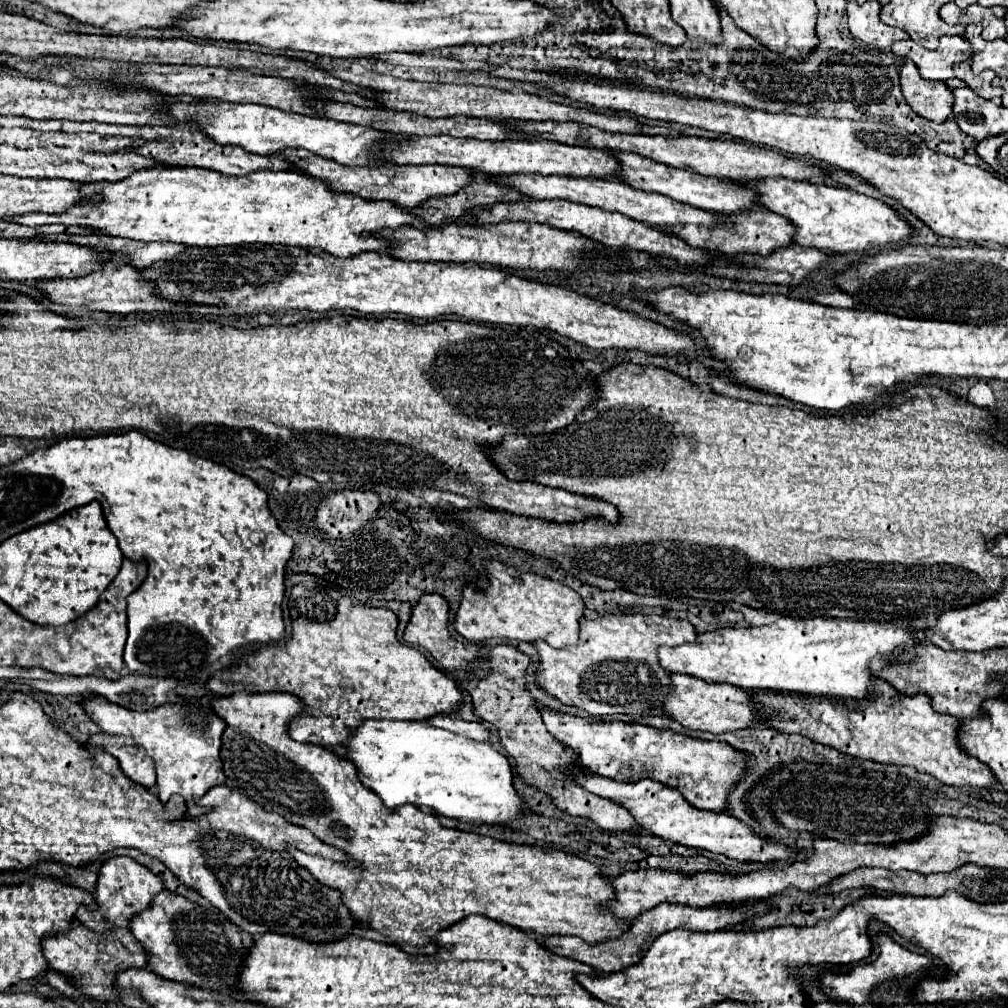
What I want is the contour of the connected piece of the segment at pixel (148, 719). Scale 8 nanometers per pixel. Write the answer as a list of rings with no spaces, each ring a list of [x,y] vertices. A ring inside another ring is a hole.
[[[201,687],[187,689],[177,695],[177,701],[187,703],[167,703],[149,711],[129,711],[121,705],[109,703],[101,697],[89,697],[83,701],[89,717],[101,727],[101,731],[109,735],[125,735],[133,737],[133,741],[145,749],[145,753],[153,759],[157,771],[157,789],[159,799],[166,803],[173,793],[183,795],[187,803],[185,817],[197,817],[211,811],[211,807],[201,807],[195,803],[207,789],[225,783],[223,763],[219,757],[221,749],[221,733],[225,723],[209,709],[209,699],[213,695],[203,691]],[[93,713],[93,715],[91,715]]]

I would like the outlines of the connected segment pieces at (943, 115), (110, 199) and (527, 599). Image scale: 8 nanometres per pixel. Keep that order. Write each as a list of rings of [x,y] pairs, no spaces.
[[[911,61],[901,65],[901,91],[917,115],[935,123],[951,117],[953,91],[943,81],[925,81]]]
[[[157,167],[157,169],[139,169],[131,173],[127,179],[117,183],[93,183],[83,185],[81,193],[85,197],[93,193],[103,195],[103,203],[79,203],[73,209],[61,215],[47,213],[29,213],[23,217],[15,217],[15,223],[21,225],[47,225],[47,223],[63,223],[63,225],[79,225],[79,227],[95,227],[105,231],[107,235],[129,237],[139,241],[175,241],[185,245],[199,247],[217,247],[217,245],[241,245],[241,243],[281,243],[295,247],[321,247],[333,257],[351,257],[363,251],[389,251],[391,241],[385,237],[373,237],[363,233],[375,233],[381,229],[397,229],[401,225],[413,225],[417,229],[429,229],[425,221],[417,221],[413,213],[393,205],[389,201],[365,201],[361,197],[353,197],[353,193],[333,193],[329,185],[325,185],[317,177],[305,177],[301,171],[257,171],[249,177],[229,177],[211,169],[197,167]]]
[[[497,561],[487,563],[487,573],[491,585],[485,591],[477,591],[475,585],[463,589],[461,607],[455,615],[455,629],[459,635],[475,643],[483,639],[513,639],[527,643],[543,639],[555,649],[577,645],[579,623],[585,617],[585,601],[577,591],[535,573],[515,571]]]

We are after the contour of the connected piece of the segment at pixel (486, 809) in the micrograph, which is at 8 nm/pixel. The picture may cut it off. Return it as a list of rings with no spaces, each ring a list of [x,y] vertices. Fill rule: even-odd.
[[[369,719],[355,731],[351,741],[347,741],[345,749],[347,749],[347,759],[351,759],[357,765],[359,779],[363,781],[363,785],[375,791],[383,799],[383,803],[391,809],[405,803],[411,803],[417,807],[425,805],[449,819],[487,823],[487,825],[513,823],[525,815],[525,801],[513,785],[509,759],[501,755],[491,743],[479,743],[479,741],[467,739],[463,735],[437,729],[425,721],[421,723],[421,721]]]

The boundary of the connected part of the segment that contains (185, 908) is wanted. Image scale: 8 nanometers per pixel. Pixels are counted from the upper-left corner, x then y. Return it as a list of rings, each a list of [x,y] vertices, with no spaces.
[[[167,889],[157,893],[157,897],[153,897],[153,905],[149,905],[149,909],[145,909],[145,913],[137,913],[137,917],[133,917],[133,921],[129,921],[129,931],[143,945],[143,949],[147,953],[145,967],[149,971],[153,971],[165,979],[193,983],[193,985],[209,987],[209,989],[215,989],[221,993],[229,993],[229,987],[235,985],[235,975],[243,963],[245,949],[251,947],[251,943],[253,943],[253,937],[249,933],[245,933],[243,929],[237,929],[237,925],[233,925],[233,921],[229,921],[221,911],[201,907],[201,905],[185,899],[183,895],[167,891]]]

